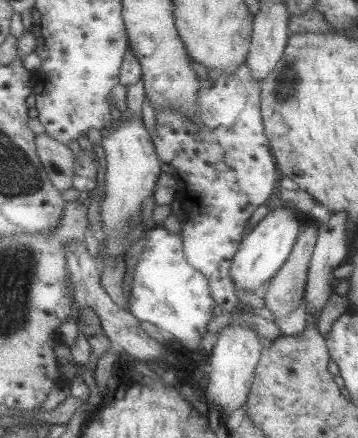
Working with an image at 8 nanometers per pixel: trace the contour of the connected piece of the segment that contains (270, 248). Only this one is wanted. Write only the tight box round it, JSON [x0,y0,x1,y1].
[233,206,303,295]

